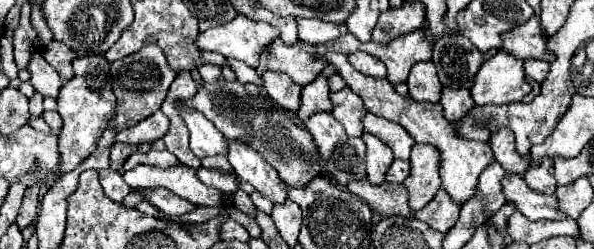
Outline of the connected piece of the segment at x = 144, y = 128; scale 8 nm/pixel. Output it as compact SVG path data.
M156 111L154 115L138 121L134 127L118 131L116 141L130 143L130 145L154 143L156 139L162 139L166 135L166 131L168 131L168 117L162 111Z

